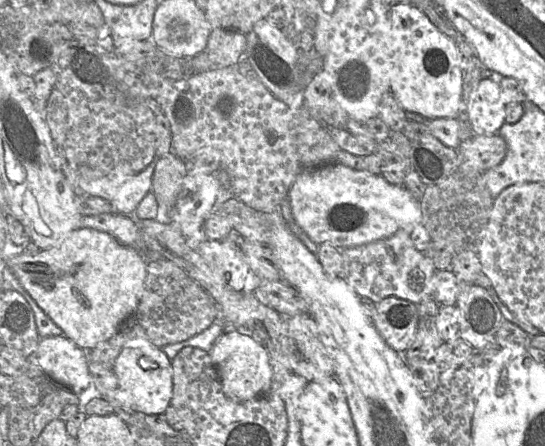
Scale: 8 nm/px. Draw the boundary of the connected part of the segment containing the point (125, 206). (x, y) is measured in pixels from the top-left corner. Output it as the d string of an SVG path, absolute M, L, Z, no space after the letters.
M155 154L152 162L135 175L110 172L98 179L83 179L77 174L77 185L86 195L109 201L116 213L132 216L141 200L152 191L153 174L159 158Z

